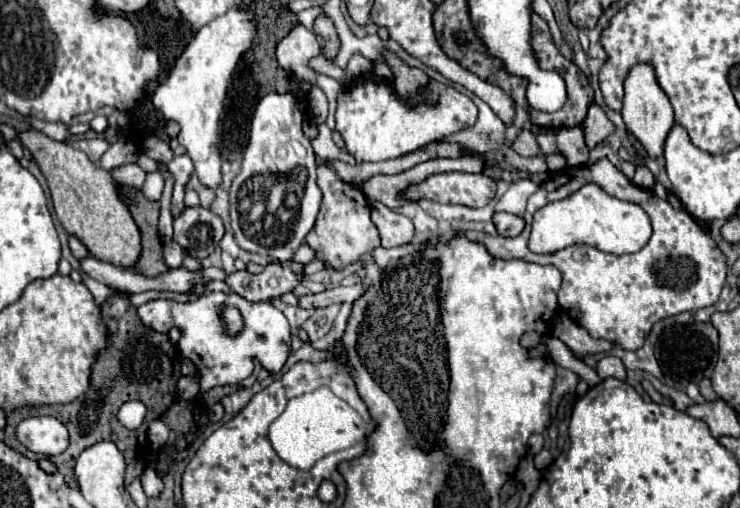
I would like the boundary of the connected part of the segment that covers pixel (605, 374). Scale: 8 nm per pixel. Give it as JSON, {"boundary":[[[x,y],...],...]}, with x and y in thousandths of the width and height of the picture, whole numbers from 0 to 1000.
{"boundary":[[[814,703],[805,719],[805,734],[811,738],[811,746],[822,746],[822,742],[830,742],[830,746],[838,746],[838,750],[846,750],[846,722],[841,715],[841,707],[835,703]]]}

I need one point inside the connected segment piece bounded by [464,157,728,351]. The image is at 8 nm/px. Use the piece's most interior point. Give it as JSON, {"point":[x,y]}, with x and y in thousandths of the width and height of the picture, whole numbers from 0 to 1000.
{"point":[834,585]}

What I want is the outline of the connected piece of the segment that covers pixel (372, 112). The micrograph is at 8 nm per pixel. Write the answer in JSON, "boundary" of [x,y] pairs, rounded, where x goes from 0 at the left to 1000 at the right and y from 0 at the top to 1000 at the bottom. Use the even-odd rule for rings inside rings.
{"boundary":[[[495,144],[489,156],[462,171],[454,211],[454,258],[459,258],[468,297],[484,321],[535,313],[570,293],[578,281],[597,278],[605,266],[632,254],[643,242],[643,207],[611,167],[581,156],[565,175],[565,183],[570,187],[570,199],[562,211],[554,211],[549,191],[541,191],[519,156],[505,144]]]}

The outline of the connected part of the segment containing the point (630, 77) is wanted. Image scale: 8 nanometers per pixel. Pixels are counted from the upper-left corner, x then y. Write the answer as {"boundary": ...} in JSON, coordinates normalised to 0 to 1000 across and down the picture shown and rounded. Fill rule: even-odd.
{"boundary":[[[859,124],[851,136],[851,144],[846,148],[841,230],[843,230],[849,258],[854,258],[862,270],[862,278],[873,289],[876,305],[892,309],[895,305],[895,281],[897,281],[905,250],[911,246],[911,219],[908,219],[908,207],[905,207],[900,183],[895,179],[895,171],[886,159],[884,132],[878,124]]]}

